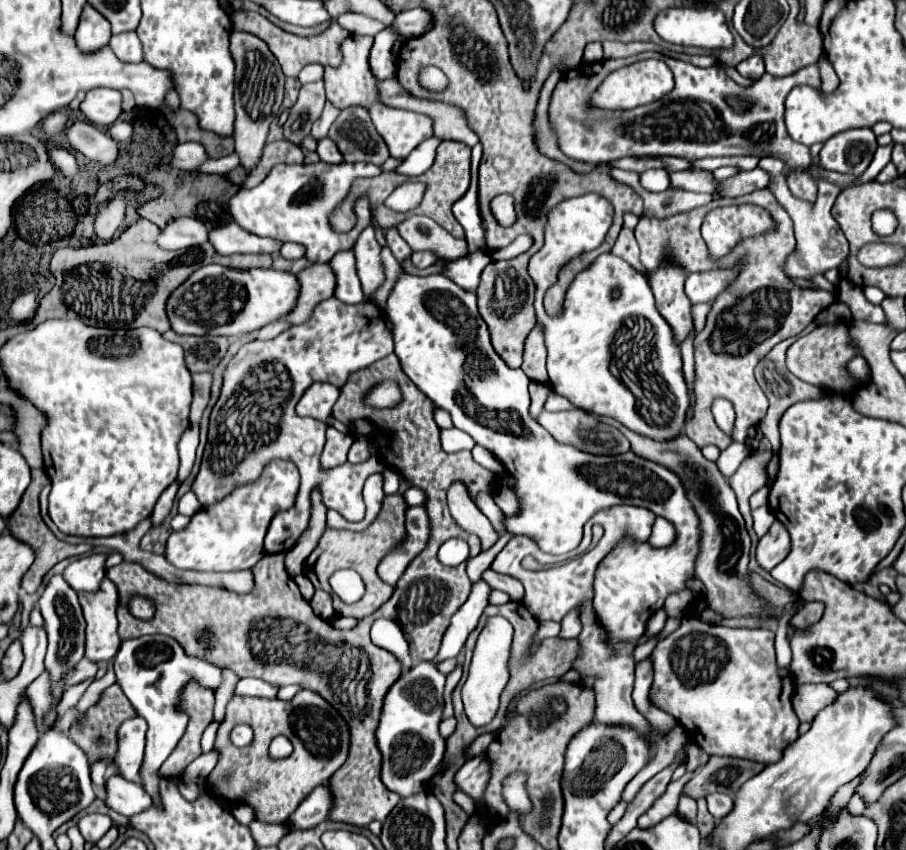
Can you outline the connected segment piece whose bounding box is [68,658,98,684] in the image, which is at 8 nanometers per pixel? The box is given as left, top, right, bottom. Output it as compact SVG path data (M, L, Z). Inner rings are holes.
M84 658L84 660L80 660L80 664L76 666L76 670L70 674L68 684L78 684L78 682L82 682L82 680L86 680L86 678L92 678L92 676L96 676L96 670L98 670L98 664L92 662L92 660L88 660L88 658Z

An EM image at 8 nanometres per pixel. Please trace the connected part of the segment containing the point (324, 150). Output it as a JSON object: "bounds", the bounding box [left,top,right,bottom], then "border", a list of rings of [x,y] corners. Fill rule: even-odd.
{"bounds":[316,136,342,164],"border":[[[328,136],[318,138],[316,152],[318,152],[320,160],[324,160],[324,162],[330,162],[330,164],[338,164],[338,162],[342,162],[342,154],[338,152],[336,144],[334,144],[334,142],[332,142]]]}

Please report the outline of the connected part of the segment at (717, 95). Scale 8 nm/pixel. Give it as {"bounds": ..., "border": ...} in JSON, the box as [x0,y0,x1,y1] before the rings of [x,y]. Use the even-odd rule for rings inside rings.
{"bounds":[550,52,820,202],"border":[[[642,52],[622,60],[602,60],[598,64],[580,64],[574,70],[568,70],[564,80],[556,86],[550,102],[550,118],[558,132],[560,150],[578,162],[600,164],[614,162],[624,156],[678,156],[686,160],[698,160],[708,156],[778,156],[786,166],[794,168],[790,174],[790,192],[800,198],[814,202],[816,182],[804,172],[812,162],[810,148],[790,140],[784,124],[784,100],[788,92],[798,86],[808,84],[820,88],[818,66],[810,64],[790,76],[772,76],[764,74],[754,86],[738,86],[720,64],[710,68],[698,68],[694,64],[668,58],[658,52]],[[644,58],[666,58],[670,70],[674,72],[676,86],[664,98],[638,106],[632,110],[602,110],[590,104],[592,92],[602,84],[604,78],[622,68],[628,60]],[[730,98],[746,102],[746,110],[738,112],[728,106]]]}

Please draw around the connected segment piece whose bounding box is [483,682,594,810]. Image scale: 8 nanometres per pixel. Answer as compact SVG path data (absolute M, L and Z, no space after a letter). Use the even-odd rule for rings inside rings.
M560 682L544 684L544 688L552 688L550 696L562 696L562 700L566 700L566 716L562 716L562 720L554 720L550 728L542 728L542 732L538 732L536 728L530 728L530 722L520 722L520 718L516 718L508 726L508 730L504 730L500 738L490 744L486 754L490 758L494 776L490 778L490 784L484 792L485 804L486 800L492 800L492 796L496 796L494 800L504 800L502 780L506 780L506 776L514 772L524 772L530 800L542 800L546 792L552 792L554 798L560 800L560 806L564 810L562 786L560 786L562 772L564 772L564 756L566 756L570 738L574 738L582 728L594 724L594 690L578 684L560 684Z

